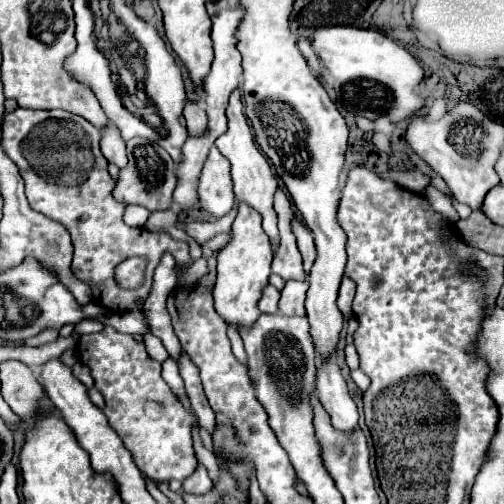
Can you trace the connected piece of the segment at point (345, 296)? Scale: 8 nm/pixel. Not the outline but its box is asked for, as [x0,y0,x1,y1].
[338,277,354,319]

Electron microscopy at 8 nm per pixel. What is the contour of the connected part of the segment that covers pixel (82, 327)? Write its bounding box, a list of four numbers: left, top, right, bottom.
[75,319,104,335]

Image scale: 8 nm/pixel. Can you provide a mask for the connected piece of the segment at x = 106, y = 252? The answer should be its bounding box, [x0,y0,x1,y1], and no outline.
[2,109,194,313]

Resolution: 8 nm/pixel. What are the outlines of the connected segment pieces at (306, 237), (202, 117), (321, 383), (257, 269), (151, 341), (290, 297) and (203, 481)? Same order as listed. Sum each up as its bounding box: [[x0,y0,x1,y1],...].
[[292,217,316,273],[184,101,206,135],[316,361,358,433],[214,203,272,327],[143,332,169,364],[280,281,308,317],[184,465,212,495]]

